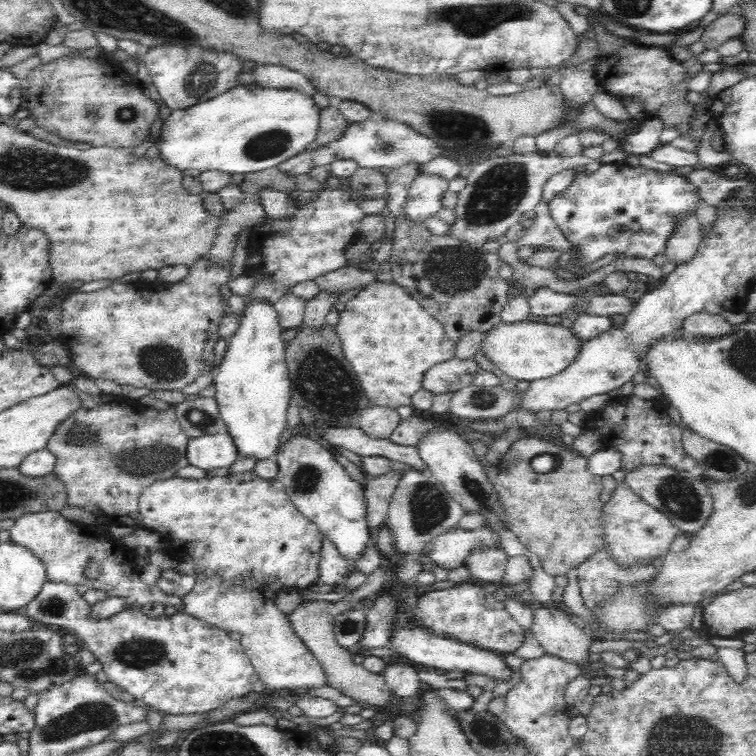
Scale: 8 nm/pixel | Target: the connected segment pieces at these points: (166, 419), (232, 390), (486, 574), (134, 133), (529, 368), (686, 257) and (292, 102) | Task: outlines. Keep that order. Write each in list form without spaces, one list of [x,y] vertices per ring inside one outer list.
[[[79,392],[80,409],[72,416],[68,416],[48,440],[46,449],[56,456],[53,474],[66,487],[66,502],[70,507],[82,508],[103,521],[118,526],[142,525],[139,513],[139,498],[142,491],[157,480],[166,480],[176,477],[178,470],[188,466],[186,458],[187,444],[191,439],[180,426],[176,418],[175,406],[170,405],[168,410],[142,410],[134,408],[134,401],[124,396],[104,395],[89,396]]]
[[[252,302],[243,310],[240,326],[228,341],[222,362],[216,366],[213,384],[219,413],[226,423],[227,433],[232,437],[238,454],[252,459],[264,460],[280,446],[279,438],[286,427],[286,410],[291,399],[291,380],[285,362],[286,343],[282,340],[276,309],[267,302]]]
[[[477,546],[468,553],[464,566],[468,569],[470,580],[481,583],[502,584],[508,556],[502,547]]]
[[[102,55],[96,60],[82,58],[82,56],[65,56],[32,68],[24,80],[19,80],[19,86],[21,86],[20,108],[29,109],[29,116],[34,120],[35,126],[45,128],[60,138],[92,147],[138,148],[140,144],[144,144],[154,120],[158,118],[159,104],[146,96],[144,92],[140,92],[138,87],[114,86],[112,80],[108,80],[108,76],[106,76],[106,64],[98,62],[103,58]]]
[[[523,321],[513,324],[502,323],[492,331],[486,332],[482,341],[481,350],[486,358],[500,370],[502,374],[514,378],[514,380],[524,380],[524,382],[534,382],[550,376],[560,374],[565,368],[568,368],[580,354],[583,341],[568,328],[559,325],[546,323]]]
[[[696,213],[684,216],[682,220],[678,220],[672,236],[668,238],[665,251],[667,261],[675,262],[676,265],[691,262],[701,240],[701,228]]]
[[[258,84],[250,86],[236,86],[236,88],[228,89],[226,92],[220,93],[218,96],[212,97],[207,101],[200,101],[198,104],[192,105],[190,108],[172,111],[170,116],[163,122],[161,128],[161,135],[157,146],[159,147],[159,157],[168,165],[176,167],[178,170],[200,170],[206,172],[207,170],[217,170],[220,172],[227,172],[228,174],[248,174],[251,172],[260,172],[267,168],[277,167],[285,160],[299,155],[300,152],[306,151],[306,146],[312,144],[317,137],[320,128],[320,110],[312,99],[312,95],[300,91],[300,89],[287,88],[264,88]]]

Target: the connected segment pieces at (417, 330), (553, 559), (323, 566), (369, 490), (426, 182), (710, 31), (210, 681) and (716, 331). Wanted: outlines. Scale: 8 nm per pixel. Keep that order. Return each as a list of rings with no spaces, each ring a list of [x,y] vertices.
[[[374,282],[346,303],[340,321],[335,325],[344,357],[352,365],[371,406],[397,409],[411,406],[412,396],[422,389],[424,374],[436,364],[455,357],[456,343],[444,331],[443,325],[410,297],[397,283]]]
[[[520,436],[497,464],[498,475],[493,481],[502,509],[506,513],[506,527],[519,539],[526,550],[534,553],[542,570],[550,576],[566,576],[578,568],[592,554],[603,548],[602,509],[600,501],[602,476],[594,476],[587,465],[587,458],[569,447],[558,447],[541,437]]]
[[[323,538],[320,548],[320,564],[318,564],[318,583],[335,586],[343,582],[353,567],[340,556],[336,545]]]
[[[390,469],[386,474],[370,478],[364,485],[366,523],[370,533],[380,531],[387,519],[389,504],[402,472]]]
[[[419,173],[412,181],[404,206],[404,215],[410,225],[424,223],[424,220],[443,207],[442,198],[448,185],[449,181],[442,176]]]
[[[741,13],[728,14],[706,26],[700,39],[708,50],[714,50],[727,40],[740,38],[744,29],[745,20]]]
[[[46,581],[40,592],[36,595],[36,598],[26,605],[27,617],[32,621],[38,620],[44,625],[50,625],[52,628],[54,626],[62,626],[68,632],[73,633],[77,638],[83,638],[83,644],[86,648],[92,652],[95,656],[95,660],[98,660],[102,664],[102,670],[107,674],[107,681],[113,682],[116,686],[123,688],[128,694],[131,694],[135,699],[143,700],[146,707],[153,713],[160,710],[160,712],[166,712],[170,715],[178,714],[203,714],[226,704],[228,700],[248,694],[252,692],[252,684],[259,679],[255,668],[252,666],[250,659],[246,656],[244,649],[242,648],[241,642],[239,640],[232,639],[228,632],[220,630],[203,620],[197,619],[196,617],[190,616],[184,612],[176,613],[172,616],[168,616],[165,613],[159,617],[148,617],[148,615],[142,613],[138,608],[132,608],[132,610],[124,609],[122,612],[111,616],[110,618],[104,618],[100,620],[98,618],[92,618],[89,614],[91,605],[84,600],[83,595],[80,595],[76,588],[68,583],[63,582],[52,582]]]
[[[707,312],[688,316],[682,324],[683,338],[686,341],[698,339],[699,337],[726,337],[733,335],[733,325],[727,322],[719,314],[707,314]]]

